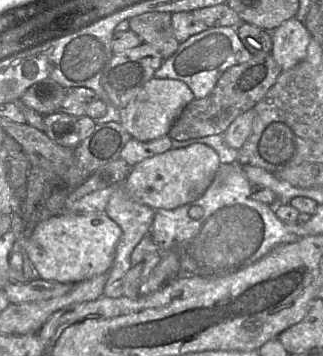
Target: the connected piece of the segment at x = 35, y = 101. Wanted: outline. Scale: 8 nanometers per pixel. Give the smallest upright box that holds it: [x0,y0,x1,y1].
[19,80,68,115]

